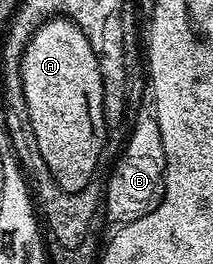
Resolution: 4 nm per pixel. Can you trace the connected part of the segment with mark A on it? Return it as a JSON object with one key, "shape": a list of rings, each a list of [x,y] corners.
{"shape":[[[45,21],[25,45],[21,57],[22,89],[25,91],[26,109],[30,125],[34,127],[38,151],[53,180],[63,191],[78,193],[97,178],[96,166],[104,151],[104,102],[102,101],[103,79],[99,71],[98,57],[90,47],[86,33],[71,21]]]}

